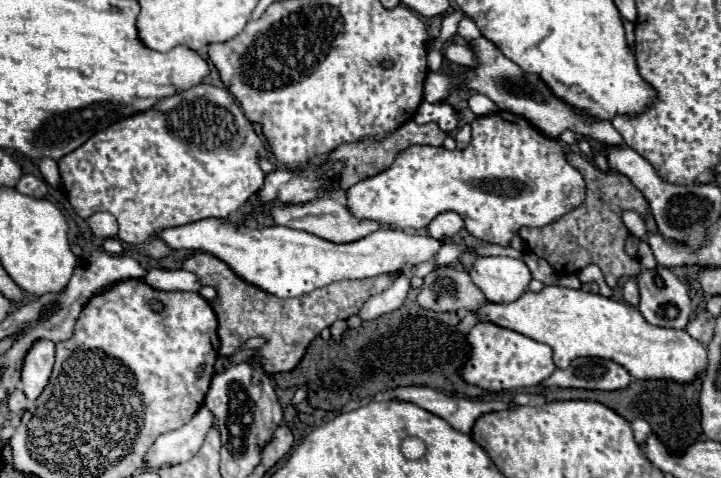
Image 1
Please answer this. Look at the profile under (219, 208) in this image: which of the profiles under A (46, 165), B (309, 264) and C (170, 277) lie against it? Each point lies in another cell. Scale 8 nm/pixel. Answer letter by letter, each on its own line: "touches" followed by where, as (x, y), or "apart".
A: touches (59, 174)
B: touches (193, 221)
C: apart

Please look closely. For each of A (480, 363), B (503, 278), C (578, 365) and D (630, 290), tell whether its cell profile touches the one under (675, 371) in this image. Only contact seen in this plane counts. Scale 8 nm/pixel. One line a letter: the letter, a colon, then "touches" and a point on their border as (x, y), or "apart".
A: touches (524, 335)
B: touches (507, 302)
C: touches (600, 357)
D: touches (628, 303)

